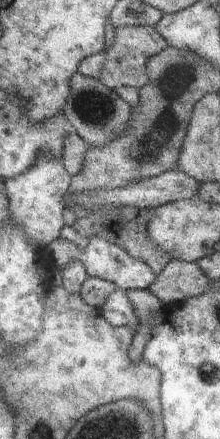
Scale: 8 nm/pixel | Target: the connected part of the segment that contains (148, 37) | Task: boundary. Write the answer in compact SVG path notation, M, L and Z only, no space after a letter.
M127 26L114 30L114 42L111 48L105 48L106 61L97 80L107 88L114 89L121 86L134 86L136 89L149 84L147 72L148 60L162 52L168 46L166 40L152 26Z

